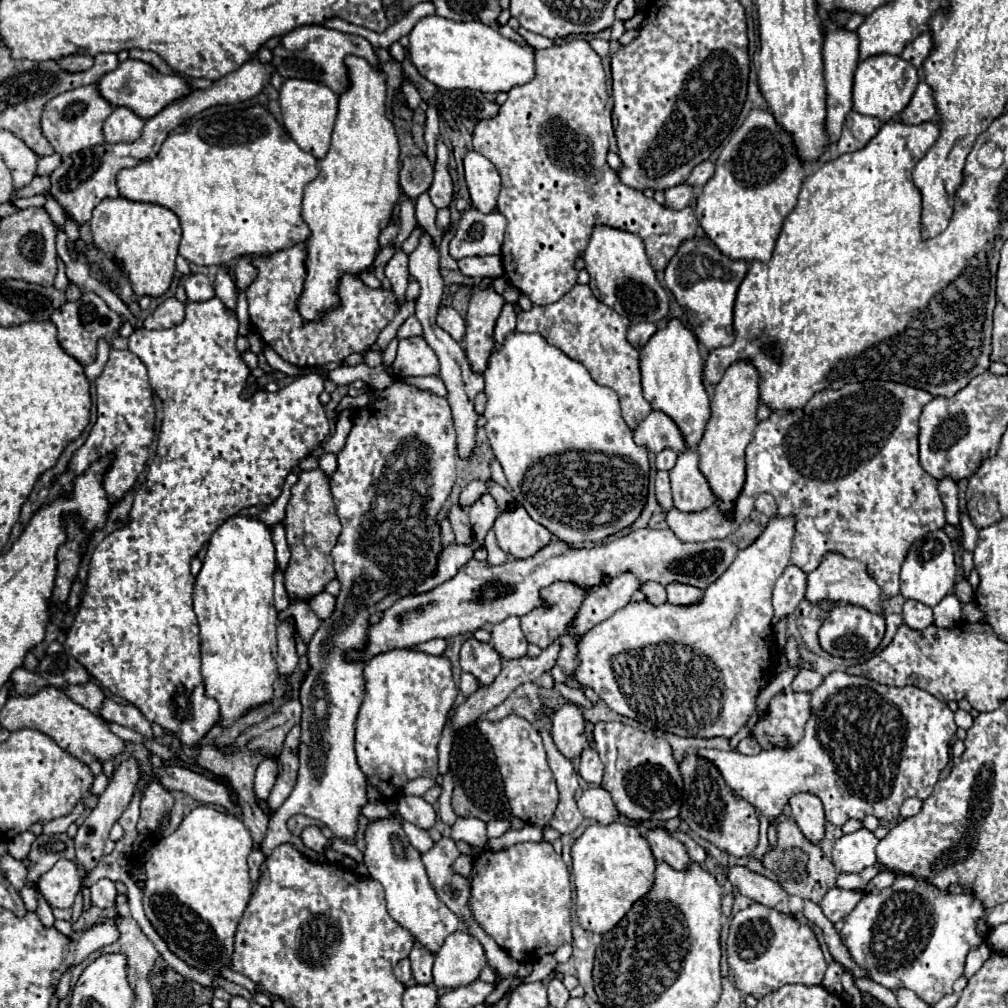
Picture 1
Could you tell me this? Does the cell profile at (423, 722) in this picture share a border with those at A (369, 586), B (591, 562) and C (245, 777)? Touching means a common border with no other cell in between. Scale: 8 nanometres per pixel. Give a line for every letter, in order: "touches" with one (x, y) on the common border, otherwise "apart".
A: touches (354, 727)
B: touches (389, 651)
C: apart

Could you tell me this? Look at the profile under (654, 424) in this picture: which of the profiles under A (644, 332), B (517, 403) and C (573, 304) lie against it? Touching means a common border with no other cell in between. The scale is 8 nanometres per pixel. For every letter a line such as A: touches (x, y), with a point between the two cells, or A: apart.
A: apart
B: touches (637, 443)
C: touches (643, 419)

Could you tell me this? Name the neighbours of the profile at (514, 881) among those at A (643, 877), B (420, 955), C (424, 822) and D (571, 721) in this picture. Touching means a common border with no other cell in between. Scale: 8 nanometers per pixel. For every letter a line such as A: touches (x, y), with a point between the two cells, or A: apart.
A: touches (573, 894)
B: apart
C: apart
D: apart

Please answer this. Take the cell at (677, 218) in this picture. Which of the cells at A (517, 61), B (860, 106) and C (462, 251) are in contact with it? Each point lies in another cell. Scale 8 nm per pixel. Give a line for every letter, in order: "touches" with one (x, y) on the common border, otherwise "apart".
A: touches (532, 77)
B: apart
C: touches (505, 227)

